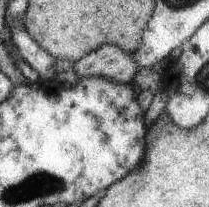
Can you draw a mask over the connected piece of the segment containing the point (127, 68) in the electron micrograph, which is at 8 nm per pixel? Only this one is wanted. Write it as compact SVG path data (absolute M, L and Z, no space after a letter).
M101 46L101 50L92 50L79 60L75 60L72 66L78 78L107 78L113 82L129 84L138 69L133 64L131 54L119 50L117 46Z

